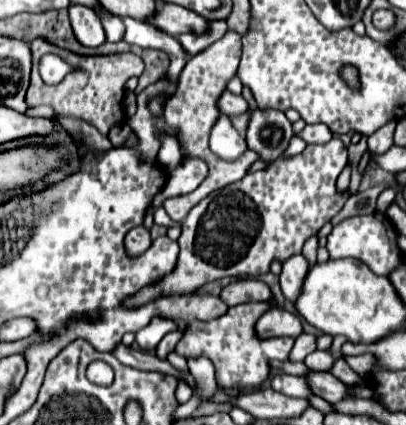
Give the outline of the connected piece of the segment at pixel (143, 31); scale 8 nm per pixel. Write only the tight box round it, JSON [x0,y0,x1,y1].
[124,18,188,80]

